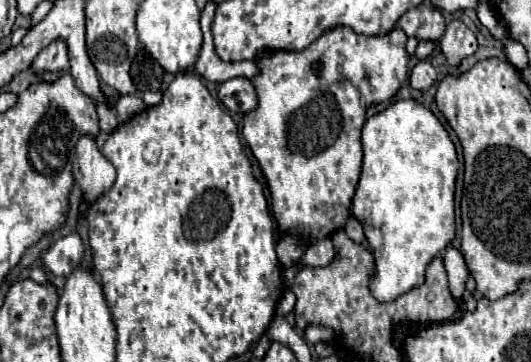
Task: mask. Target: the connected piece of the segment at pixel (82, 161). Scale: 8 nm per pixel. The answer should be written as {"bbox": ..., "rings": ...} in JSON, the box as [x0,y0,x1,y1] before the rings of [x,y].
{"bbox":[72,136,116,204],"rings":[[[84,136],[78,140],[78,146],[76,146],[72,176],[84,192],[84,202],[92,204],[96,202],[96,198],[100,198],[104,192],[112,188],[116,170],[102,156],[102,152],[96,146],[96,140],[90,136]]]}

